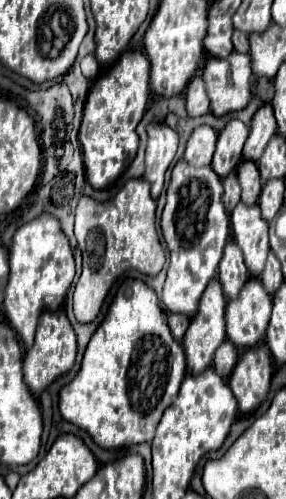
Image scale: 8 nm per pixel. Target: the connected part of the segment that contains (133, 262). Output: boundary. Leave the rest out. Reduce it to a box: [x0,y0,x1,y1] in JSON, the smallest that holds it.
[73,178,165,324]

